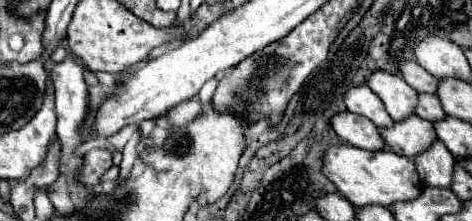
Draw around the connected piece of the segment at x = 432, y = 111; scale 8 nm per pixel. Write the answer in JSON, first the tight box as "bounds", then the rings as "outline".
{"bounds":[415,95,447,123],"outline":[[[419,95],[419,105],[415,111],[421,119],[427,119],[431,123],[437,123],[447,117],[447,113],[441,109],[441,101],[437,97],[429,97],[429,95]]]}

